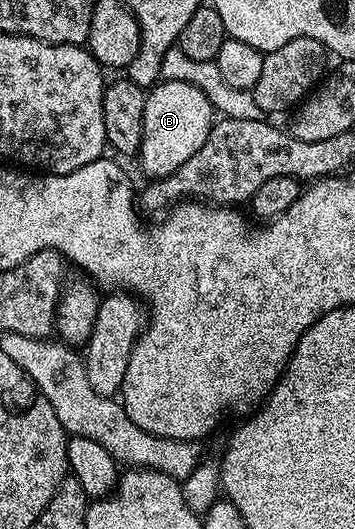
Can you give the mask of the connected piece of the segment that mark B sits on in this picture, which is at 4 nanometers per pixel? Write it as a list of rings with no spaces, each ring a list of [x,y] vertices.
[[[160,81],[150,88],[145,101],[143,140],[137,156],[147,177],[164,179],[169,173],[181,169],[181,165],[205,145],[216,115],[209,97],[197,85],[185,81]]]

